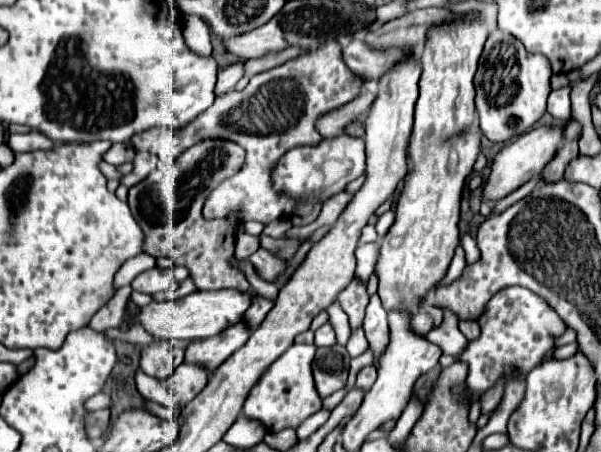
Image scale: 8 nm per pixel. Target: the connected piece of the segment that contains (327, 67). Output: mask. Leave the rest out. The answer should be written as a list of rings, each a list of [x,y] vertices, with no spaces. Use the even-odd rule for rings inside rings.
[[[330,41],[316,53],[302,55],[280,67],[254,75],[244,91],[218,95],[212,107],[208,107],[178,133],[168,133],[168,129],[154,127],[142,131],[140,135],[132,135],[130,143],[134,149],[148,151],[166,163],[174,163],[176,157],[180,157],[200,139],[220,137],[240,143],[240,147],[244,147],[246,151],[244,167],[236,175],[222,181],[222,185],[218,185],[208,195],[202,213],[206,219],[224,219],[234,215],[238,221],[260,221],[266,225],[274,219],[290,217],[296,207],[292,199],[288,199],[286,195],[276,195],[276,191],[272,189],[270,173],[276,165],[276,159],[298,145],[320,143],[322,137],[314,129],[314,121],[358,95],[360,81],[344,65],[340,57],[340,43]]]

